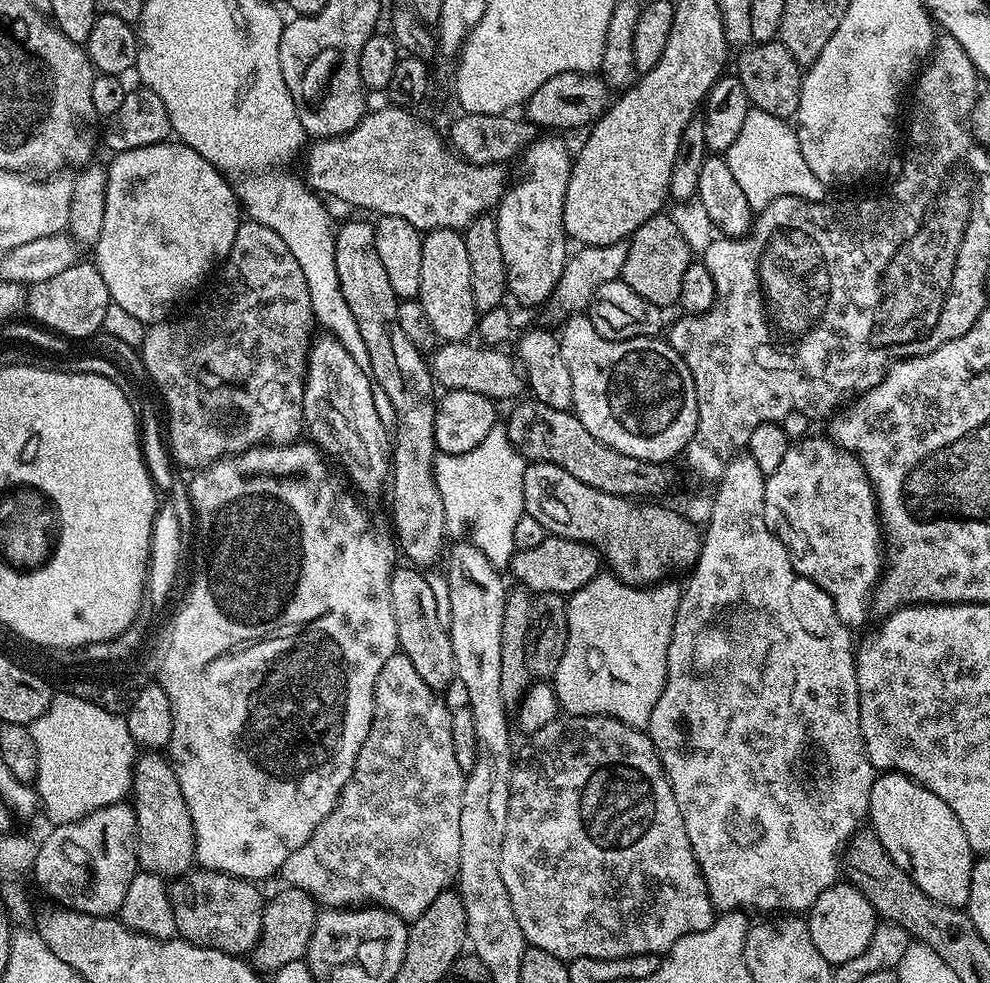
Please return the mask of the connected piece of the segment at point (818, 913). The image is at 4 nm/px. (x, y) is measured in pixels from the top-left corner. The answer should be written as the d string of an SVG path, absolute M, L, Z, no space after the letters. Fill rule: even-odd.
M837 882L822 890L814 906L808 909L806 919L810 938L814 938L814 946L818 946L818 954L822 954L822 958L833 966L862 954L870 946L878 923L874 906L870 906L870 902L851 882Z

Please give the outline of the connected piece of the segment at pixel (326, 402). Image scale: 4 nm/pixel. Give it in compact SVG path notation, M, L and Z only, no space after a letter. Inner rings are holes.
M327 334L321 337L321 340L319 337L308 349L308 366L304 374L304 428L307 435L308 432L312 435L309 436L311 443L315 444L329 461L338 465L347 483L357 493L365 497L376 496L383 488L385 491L392 471L393 445L390 443L389 425L384 424L382 418L378 418L377 393L366 369L358 366L358 362L350 358L346 346L342 346L334 337Z

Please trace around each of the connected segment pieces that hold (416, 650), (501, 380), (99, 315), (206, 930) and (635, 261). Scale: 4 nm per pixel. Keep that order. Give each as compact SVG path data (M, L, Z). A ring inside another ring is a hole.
M412 566L397 567L390 578L390 606L394 610L394 622L398 630L398 648L404 653L406 658L410 658L410 663L414 670L422 677L422 682L430 686L433 692L443 693L443 688L448 688L456 680L456 667L454 666L454 650L450 646L448 630L443 619L436 617L436 592L432 589L432 584L423 576L423 571Z
M444 342L431 353L432 378L444 390L474 390L486 398L503 402L522 392L522 372L517 361L496 346L477 346L472 342Z
M78 262L70 266L70 270L62 270L62 274L46 278L46 282L31 285L27 289L26 312L41 328L47 328L69 341L84 340L87 336L95 337L103 329L109 303L106 282L102 282L102 274L95 263Z
M192 870L170 884L174 922L179 939L203 948L222 950L231 956L247 957L260 940L265 897L255 883L225 872Z
M657 214L648 217L646 222L638 226L636 232L631 233L622 279L628 283L630 290L642 294L646 302L658 306L661 310L668 310L671 304L679 305L682 274L686 274L688 265L693 263L693 260L694 253L686 246L686 238L682 238L678 226L674 226L671 215Z

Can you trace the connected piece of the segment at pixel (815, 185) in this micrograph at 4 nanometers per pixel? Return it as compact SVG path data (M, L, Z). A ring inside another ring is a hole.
M749 107L746 122L742 122L742 130L738 130L738 138L734 138L734 146L730 146L726 159L738 186L742 186L742 194L746 194L746 202L754 210L765 208L774 198L783 196L825 199L826 186L806 166L795 127L787 120L774 118L774 114L766 114L766 110Z

